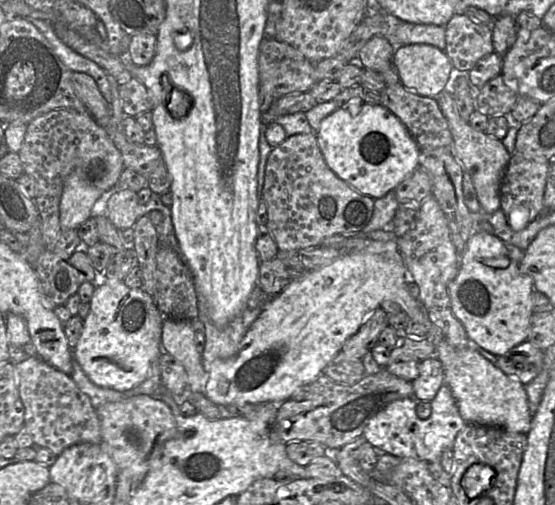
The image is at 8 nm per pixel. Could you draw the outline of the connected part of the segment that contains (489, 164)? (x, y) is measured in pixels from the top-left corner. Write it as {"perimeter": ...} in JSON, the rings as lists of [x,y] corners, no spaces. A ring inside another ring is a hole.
{"perimeter":[[[443,90],[433,98],[438,102],[441,111],[448,121],[453,137],[453,144],[450,149],[454,157],[459,161],[464,171],[467,171],[471,176],[481,209],[486,213],[493,214],[501,208],[500,187],[511,155],[507,152],[501,140],[483,131],[475,130],[468,122],[461,118],[456,103],[449,92]]]}

